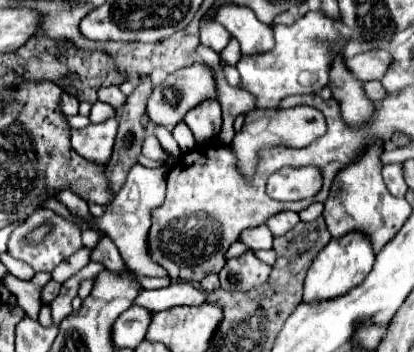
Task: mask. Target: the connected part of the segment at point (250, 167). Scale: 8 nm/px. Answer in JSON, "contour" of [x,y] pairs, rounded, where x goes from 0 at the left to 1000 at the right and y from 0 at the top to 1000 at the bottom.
{"contour":[[[710,301],[710,307],[671,307],[671,313],[604,313],[589,335],[589,389],[565,389],[556,415],[570,443],[575,489],[609,511],[623,466],[623,432],[647,415],[700,415],[700,420],[739,420],[763,392],[783,386],[787,375],[787,335],[773,313],[754,301]]]}

